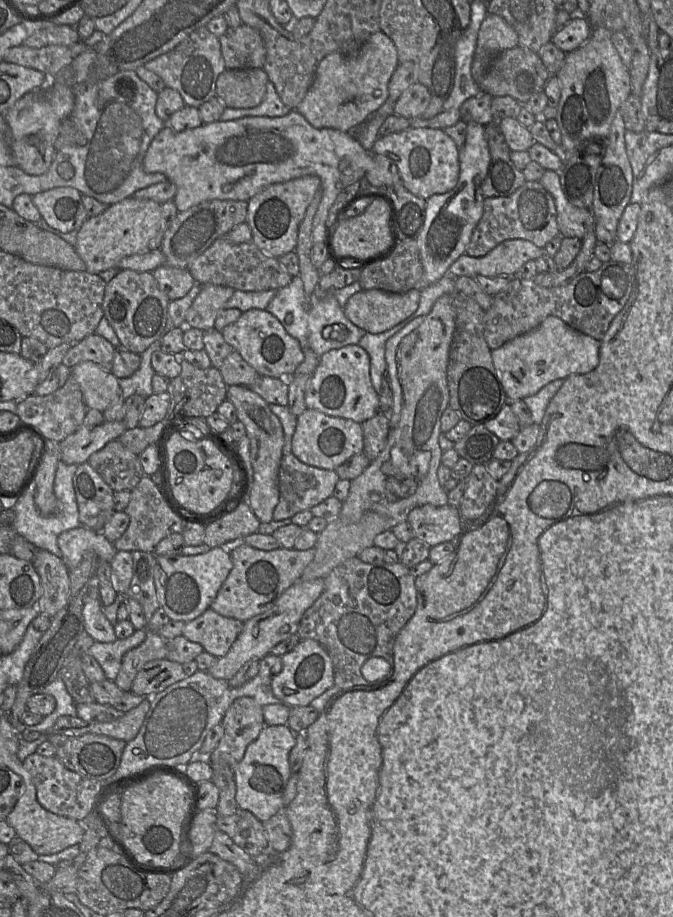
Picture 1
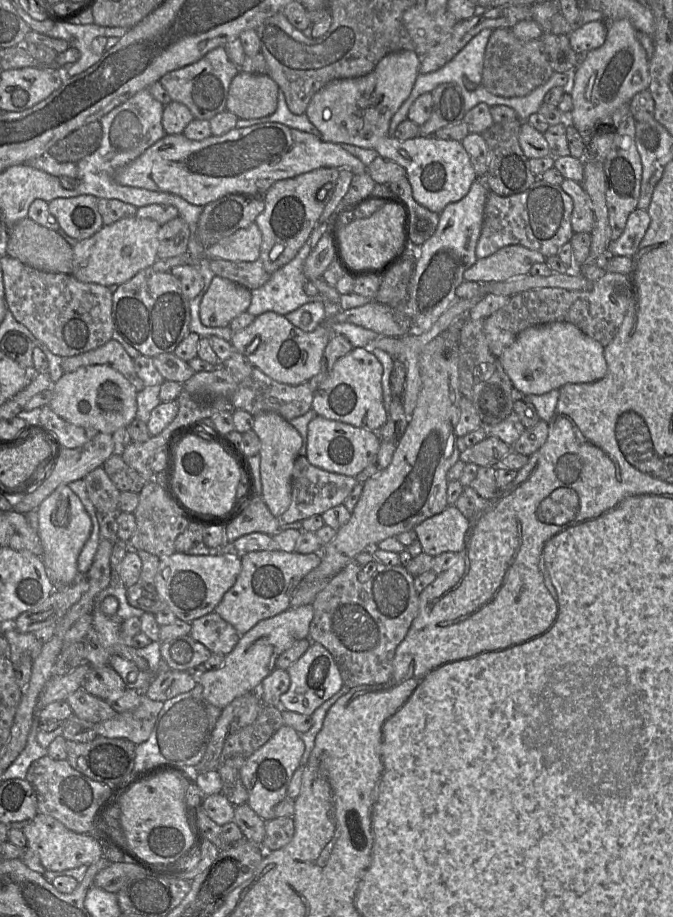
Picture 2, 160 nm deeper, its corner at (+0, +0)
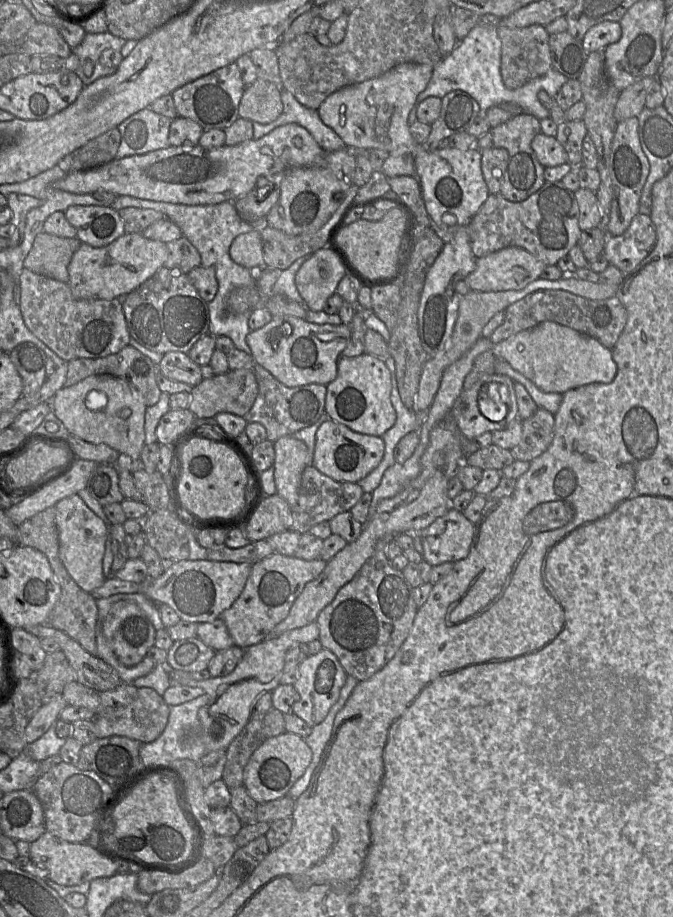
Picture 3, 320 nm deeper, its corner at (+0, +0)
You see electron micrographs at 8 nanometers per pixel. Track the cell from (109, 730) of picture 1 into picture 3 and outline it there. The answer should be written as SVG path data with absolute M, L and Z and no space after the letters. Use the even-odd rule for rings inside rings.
M139 688L138 692L128 705L116 708L103 708L101 712L95 712L97 738L110 736L124 736L144 743L155 741L164 731L169 715L170 706L163 697L151 688Z

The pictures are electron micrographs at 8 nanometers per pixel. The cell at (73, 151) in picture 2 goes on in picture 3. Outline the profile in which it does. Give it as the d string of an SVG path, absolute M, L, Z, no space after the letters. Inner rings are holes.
M113 128L66 155L57 165L65 173L96 168L117 158L120 143L120 131Z

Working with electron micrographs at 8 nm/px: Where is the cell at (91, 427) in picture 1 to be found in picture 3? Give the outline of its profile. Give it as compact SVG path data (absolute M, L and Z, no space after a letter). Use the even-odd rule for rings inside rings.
M79 458L66 475L32 496L24 498L20 503L4 509L6 516L15 525L20 526L37 513L54 507L58 501L86 488L89 477L97 466L98 464L94 461Z

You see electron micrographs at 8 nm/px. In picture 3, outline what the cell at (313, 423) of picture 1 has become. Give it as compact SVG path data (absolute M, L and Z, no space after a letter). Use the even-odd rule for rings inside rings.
M332 419L323 422L316 432L313 465L323 474L338 482L359 482L373 471L385 453L381 436L355 432Z

